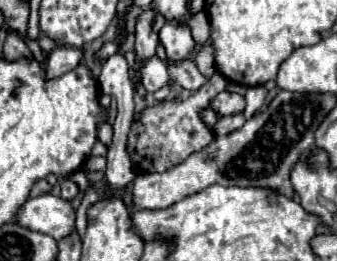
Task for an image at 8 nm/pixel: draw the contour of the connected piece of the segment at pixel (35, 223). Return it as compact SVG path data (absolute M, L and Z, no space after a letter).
M41 194L37 198L29 198L19 208L17 222L27 230L49 234L55 240L61 240L75 228L75 210L59 196Z

